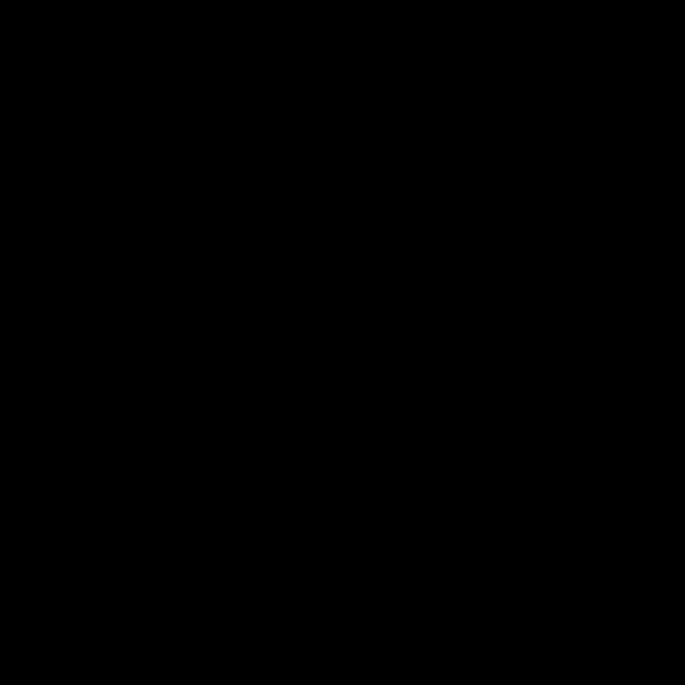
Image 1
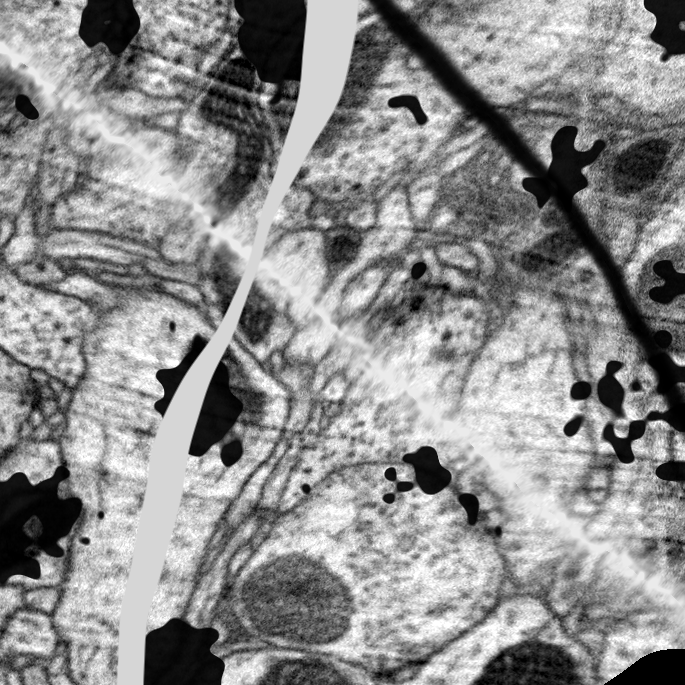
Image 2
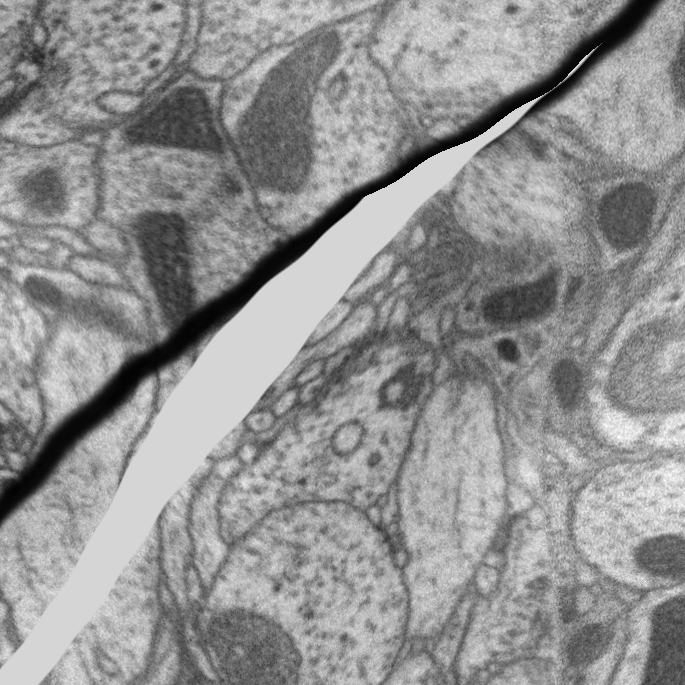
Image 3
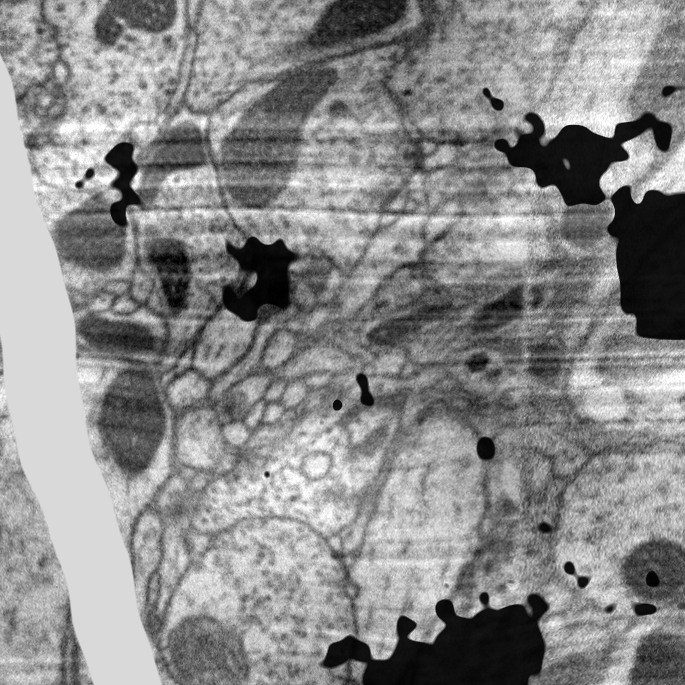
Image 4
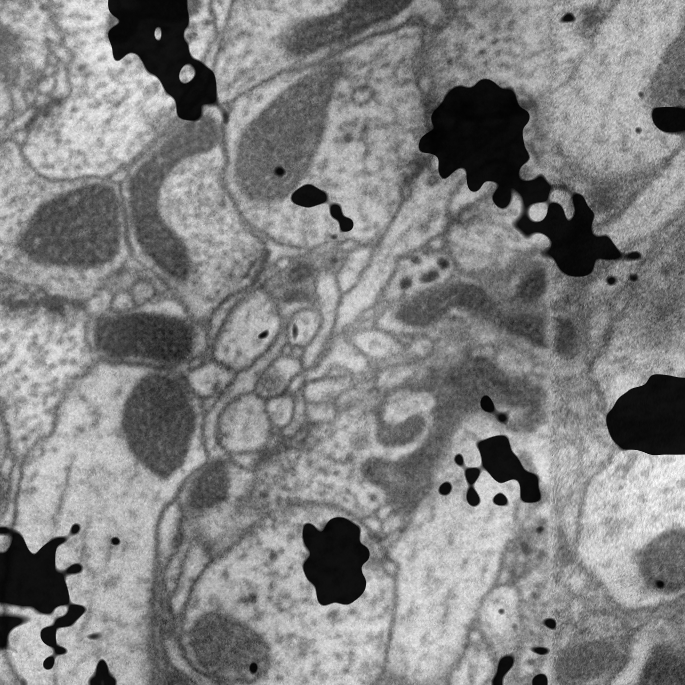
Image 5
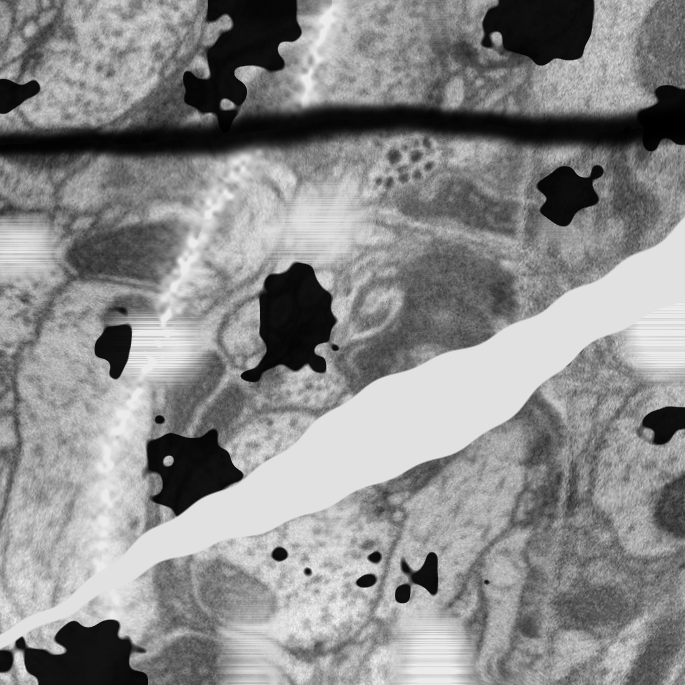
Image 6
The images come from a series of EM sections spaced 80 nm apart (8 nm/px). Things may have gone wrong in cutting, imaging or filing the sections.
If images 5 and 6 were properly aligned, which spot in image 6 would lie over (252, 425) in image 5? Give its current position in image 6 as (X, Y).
(248, 325)

